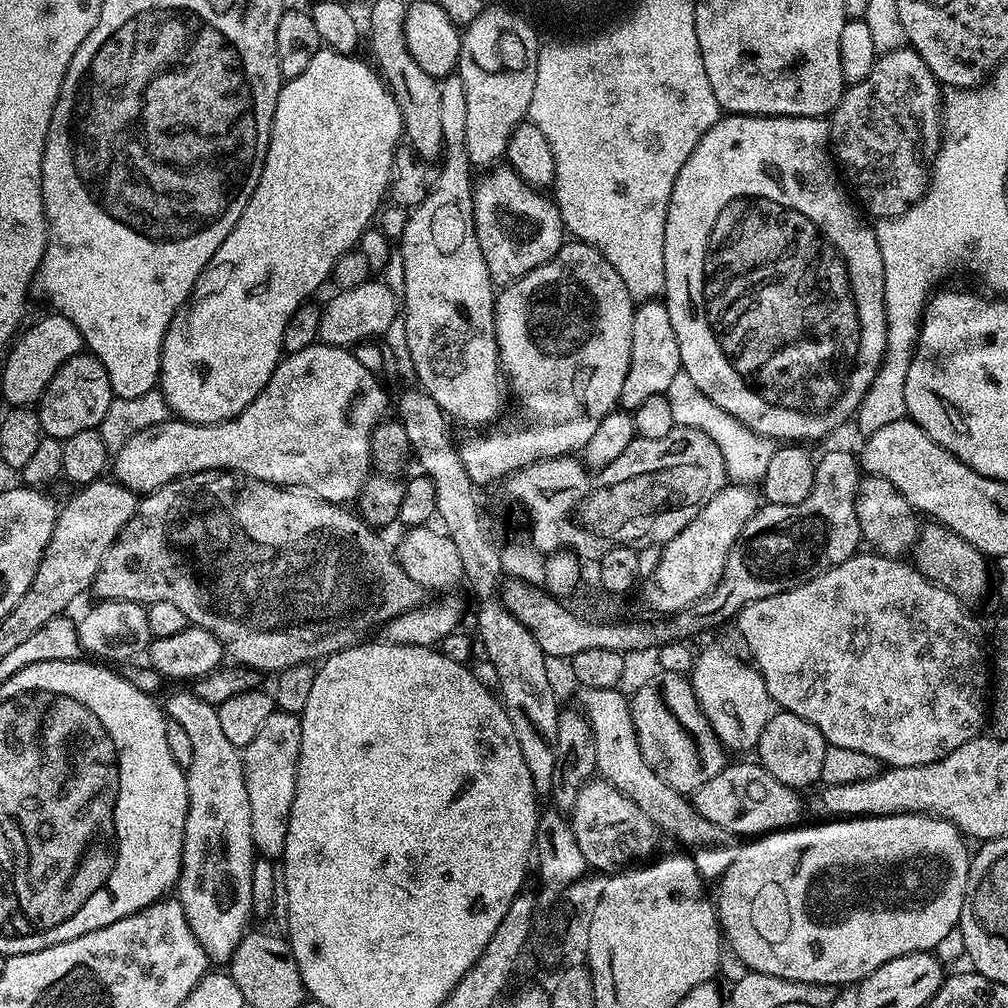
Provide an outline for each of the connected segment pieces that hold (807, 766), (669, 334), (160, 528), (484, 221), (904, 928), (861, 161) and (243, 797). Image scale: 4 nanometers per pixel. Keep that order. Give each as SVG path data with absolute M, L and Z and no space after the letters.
M776 710L766 722L766 730L762 730L762 738L756 743L754 752L760 755L757 756L760 765L774 778L778 778L778 782L797 790L805 790L821 783L822 762L826 759L829 747L823 734L813 724L806 722L806 718Z
M663 299L646 300L635 305L634 330L630 333L630 368L622 384L619 405L633 412L647 398L665 395L674 375L680 372L678 334L670 322L670 310Z
M221 470L218 472L199 472L198 474L190 474L189 476L180 476L176 480L171 480L166 486L162 486L157 492L149 492L137 503L136 512L130 518L130 522L126 522L126 526L118 534L118 538L110 546L110 550L102 558L100 569L96 572L96 576L92 579L91 595L96 595L97 601L102 600L125 600L126 602L134 602L135 604L149 605L154 602L171 602L173 606L178 606L178 610L182 610L182 614L186 614L189 625L206 630L210 634L214 634L214 638L218 638L218 642L223 646L225 653L229 657L233 656L237 665L254 668L261 674L275 674L286 670L295 664L306 664L309 662L320 662L325 658L333 656L336 652L341 652L347 648L352 648L355 644L365 643L369 638L381 631L385 624L389 624L394 618L398 618L402 614L419 609L425 603L425 589L418 586L418 582L414 582L406 574L406 570L402 570L402 566L396 560L393 549L387 544L382 537L379 536L375 527L369 526L355 511L347 512L349 509L343 504L331 504L325 500L320 500L312 495L308 490L297 490L294 488L286 488L279 484L267 484L261 480L256 480L252 476L244 476L241 472L229 472Z
M496 166L481 176L472 189L478 246L482 246L493 285L513 284L519 276L561 255L566 229L555 199L543 196L539 187L528 184L512 167Z
M865 816L863 818L832 818L827 822L816 823L820 824L812 824L809 828L793 826L778 832L765 833L760 837L755 837L743 843L737 849L733 862L721 876L718 884L718 887L720 887L719 896L718 898L716 897L717 919L721 925L724 925L724 936L727 943L729 940L733 952L746 964L744 966L749 971L770 974L774 978L786 978L787 980L793 980L793 982L806 982L807 984L831 984L833 986L852 984L851 986L856 986L859 985L860 981L865 980L867 976L874 974L874 970L878 970L878 966L890 962L890 958L902 958L902 954L910 954L911 952L932 952L938 946L938 942L942 942L942 938L946 938L946 934L957 931L960 915L964 909L964 902L970 891L970 848L968 850L969 841L955 824L951 824L948 820L937 820L935 816Z
M910 46L877 55L870 74L856 84L848 84L844 97L830 114L830 148L835 163L855 199L865 209L868 207L876 218L900 216L911 204L924 197L932 159L940 149L941 135L942 85L930 66L926 66Z
M195 691L172 692L165 700L162 700L162 707L168 720L178 722L178 726L186 729L186 735L190 737L194 749L194 762L190 762L190 766L186 770L188 809L186 810L186 826L182 842L180 878L176 882L174 892L186 914L186 922L190 926L190 930L194 930L194 938L198 938L209 961L213 965L224 966L231 961L238 942L249 931L248 920L250 921L252 916L252 904L234 904L232 912L228 912L228 920L226 920L226 904L222 906L222 912L216 912L214 908L218 908L218 906L214 906L214 904L200 904L200 888L196 888L196 884L192 882L192 852L194 850L200 852L200 838L208 838L204 828L200 826L200 820L198 820L200 812L208 810L204 806L198 806L200 802L204 804L204 798L208 798L208 802L216 802L216 798L222 798L222 794L230 794L230 798L234 798L236 822L250 820L250 810L246 810L246 800L250 800L250 794L244 777L242 752L226 738L218 719L216 705L202 702L202 698L198 698Z

